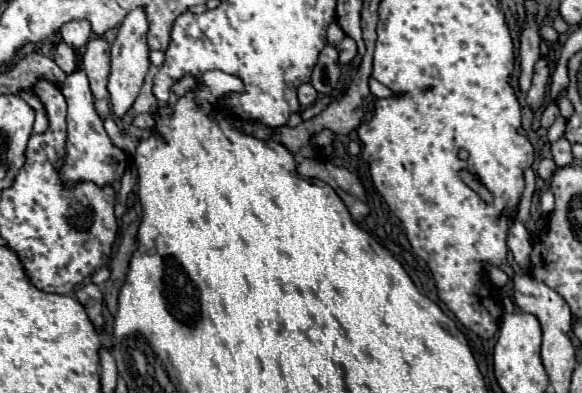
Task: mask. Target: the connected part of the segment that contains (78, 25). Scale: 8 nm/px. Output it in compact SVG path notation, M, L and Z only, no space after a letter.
M75 19L75 21L71 21L71 23L61 25L59 33L61 33L61 39L63 39L69 47L81 49L81 47L91 39L91 33L93 33L93 31L91 31L89 21L85 21L85 19Z

